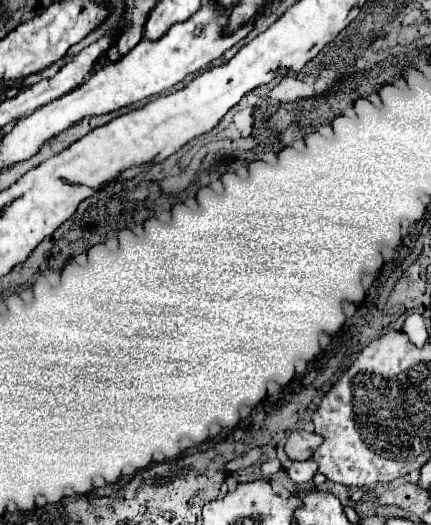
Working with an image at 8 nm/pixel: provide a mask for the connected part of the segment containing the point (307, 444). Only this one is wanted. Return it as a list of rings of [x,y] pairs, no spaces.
[[[297,429],[289,435],[287,443],[285,443],[285,453],[289,459],[293,461],[305,461],[305,459],[311,459],[313,451],[323,443],[323,437],[321,435],[315,435],[315,433],[309,433],[309,431],[303,431],[303,429]]]

